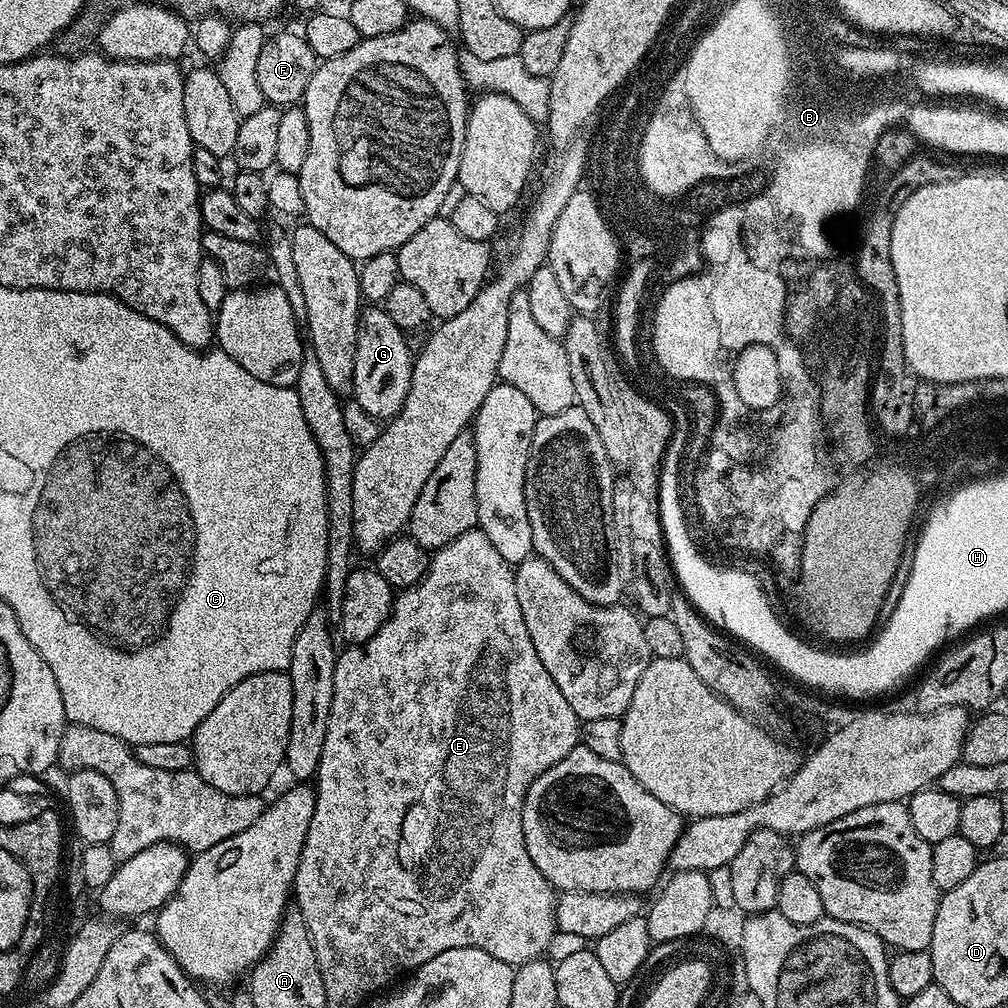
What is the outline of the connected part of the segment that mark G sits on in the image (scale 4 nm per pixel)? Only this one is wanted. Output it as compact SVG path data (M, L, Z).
M368 306L360 313L358 322L358 338L356 339L356 349L354 350L354 378L352 379L351 399L362 410L366 410L378 422L387 422L402 410L402 402L406 402L406 394L410 390L412 381L412 362L414 359L413 349L408 349L409 337L398 326L394 326L394 321L390 319L390 314L384 312L383 307Z

